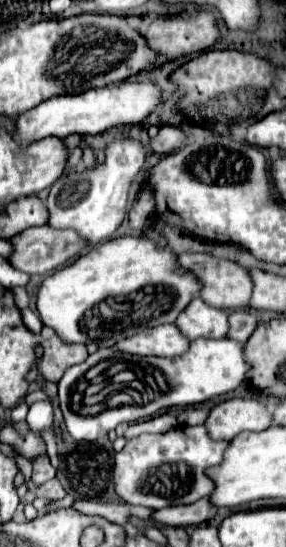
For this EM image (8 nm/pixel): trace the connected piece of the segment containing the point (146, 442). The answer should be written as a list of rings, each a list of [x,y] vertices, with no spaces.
[[[181,425],[163,435],[139,435],[127,441],[125,449],[115,455],[115,491],[125,503],[151,509],[195,503],[215,491],[215,481],[209,479],[205,471],[223,463],[223,453],[229,443],[231,441],[213,439],[203,425]]]

